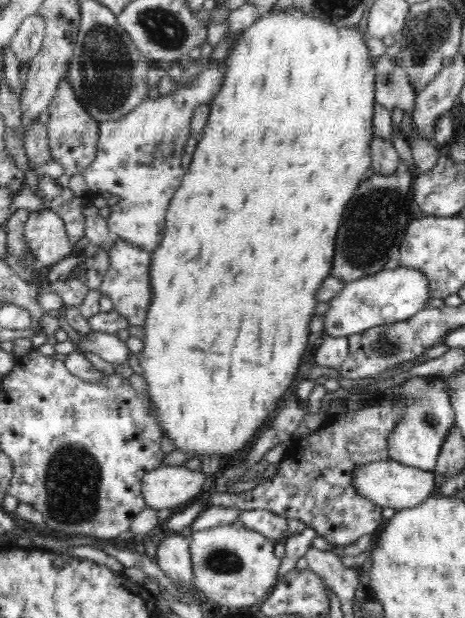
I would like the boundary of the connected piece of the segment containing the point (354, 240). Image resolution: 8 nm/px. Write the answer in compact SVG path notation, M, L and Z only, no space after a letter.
M400 162L398 170L388 176L374 174L361 181L343 215L335 247L333 271L329 275L347 283L385 270L387 261L391 261L390 257L398 257L403 236L411 222L414 176L407 165Z

